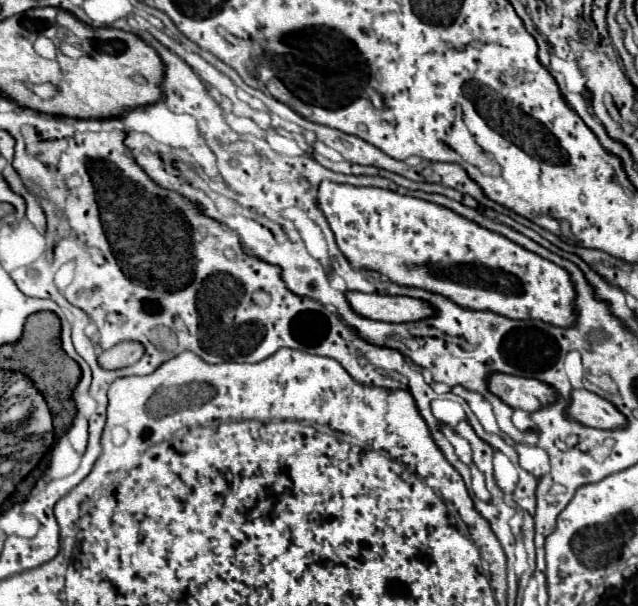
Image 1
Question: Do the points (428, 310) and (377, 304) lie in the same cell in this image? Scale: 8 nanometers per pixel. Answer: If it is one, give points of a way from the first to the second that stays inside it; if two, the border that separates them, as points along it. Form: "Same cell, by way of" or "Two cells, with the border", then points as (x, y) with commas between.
Same cell, by way of (402, 307)

